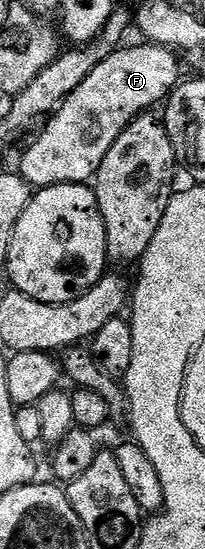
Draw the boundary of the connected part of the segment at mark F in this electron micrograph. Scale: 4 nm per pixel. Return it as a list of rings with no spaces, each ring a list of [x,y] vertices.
[[[151,42],[139,43],[133,48],[121,46],[114,54],[110,54],[110,58],[98,62],[98,66],[94,66],[94,70],[86,74],[86,82],[82,82],[82,86],[78,86],[78,90],[74,90],[74,94],[70,94],[70,98],[66,98],[35,133],[36,141],[25,150],[24,157],[20,160],[20,168],[18,167],[19,176],[27,184],[31,184],[33,189],[39,190],[59,184],[88,184],[95,177],[98,166],[102,166],[102,158],[110,154],[110,146],[118,142],[128,123],[145,110],[152,110],[156,103],[159,105],[167,101],[176,85],[181,83],[181,57],[173,49]]]

